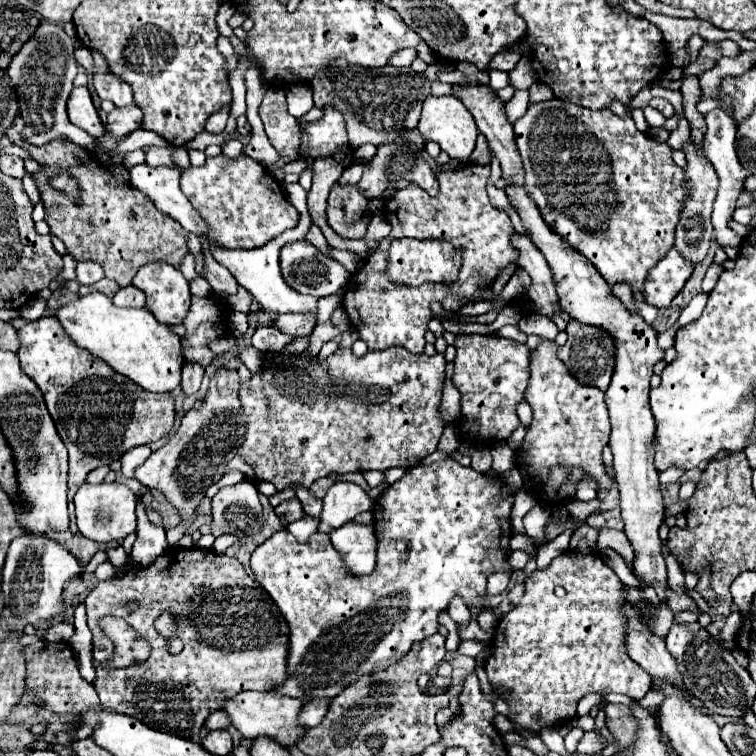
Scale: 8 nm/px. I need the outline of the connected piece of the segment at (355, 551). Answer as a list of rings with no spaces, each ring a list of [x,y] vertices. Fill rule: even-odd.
[[[348,522],[330,534],[334,548],[342,554],[348,572],[370,574],[376,568],[376,534],[372,526]]]

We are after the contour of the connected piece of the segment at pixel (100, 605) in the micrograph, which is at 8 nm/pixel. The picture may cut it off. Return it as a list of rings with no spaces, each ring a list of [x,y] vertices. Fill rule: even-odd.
[[[172,548],[146,568],[134,566],[120,580],[98,582],[98,586],[86,596],[84,606],[90,628],[96,626],[104,616],[118,616],[124,618],[142,636],[146,636],[152,644],[152,654],[146,662],[128,668],[108,668],[108,672],[98,672],[94,682],[100,704],[104,708],[134,716],[150,728],[192,738],[200,732],[206,718],[212,712],[220,710],[220,704],[224,700],[244,690],[274,690],[284,682],[288,666],[288,624],[284,616],[280,616],[280,610],[268,592],[264,592],[264,588],[260,588],[260,584],[256,584],[256,580],[246,574],[236,558],[218,556],[208,550]],[[198,586],[204,586],[206,592],[198,594]],[[128,600],[138,602],[134,614],[126,608]],[[164,610],[176,614],[178,634],[184,640],[184,650],[176,656],[168,652],[166,640],[154,628],[156,616]]]

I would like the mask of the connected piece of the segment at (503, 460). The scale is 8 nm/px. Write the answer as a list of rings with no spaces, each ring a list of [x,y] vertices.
[[[506,442],[496,444],[492,448],[492,470],[496,474],[504,474],[504,472],[512,470],[514,466],[516,466],[516,454],[514,454],[514,450],[510,450]]]

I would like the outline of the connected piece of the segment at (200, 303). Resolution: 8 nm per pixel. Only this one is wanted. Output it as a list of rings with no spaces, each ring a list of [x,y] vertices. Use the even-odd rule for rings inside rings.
[[[192,298],[190,312],[184,320],[186,340],[182,342],[186,362],[198,362],[208,366],[214,354],[208,350],[208,342],[222,338],[228,324],[228,314],[222,312],[210,298]]]

